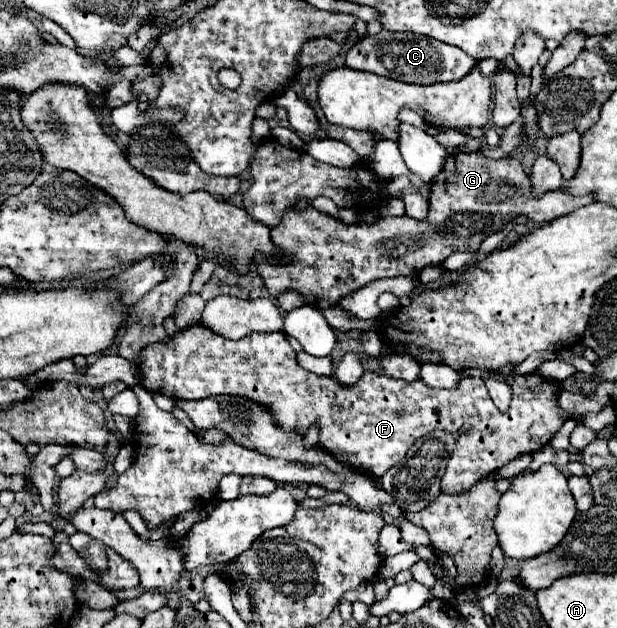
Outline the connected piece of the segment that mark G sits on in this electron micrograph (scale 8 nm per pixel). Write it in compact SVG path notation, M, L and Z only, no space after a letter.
M459 152L451 154L447 162L443 164L443 170L439 172L439 178L431 180L431 192L429 192L429 214L425 220L415 220L409 216L385 216L377 220L373 226L369 224L343 224L341 220L335 220L313 206L307 206L305 210L287 208L281 216L281 222L273 228L271 240L281 250L287 250L293 254L291 264L285 266L273 266L267 264L263 256L257 256L257 274L263 278L265 288L273 298L277 298L281 292L295 290L299 292L311 306L317 310L335 306L343 294L349 294L351 290L357 290L359 286L365 286L367 282L379 280L379 278L395 278L395 276L407 276L413 278L415 272L419 272L425 266L437 266L443 264L453 252L477 252L481 242L487 238L489 228L499 232L505 224L509 224L515 216L527 216L533 222L551 222L563 214L569 214L571 210L577 210L585 204L595 202L591 194L587 196L571 196L563 188L555 190L551 194L543 194L543 198L531 198L531 182L529 176L523 172L523 166L519 160L507 156L501 160L491 160L477 152Z

